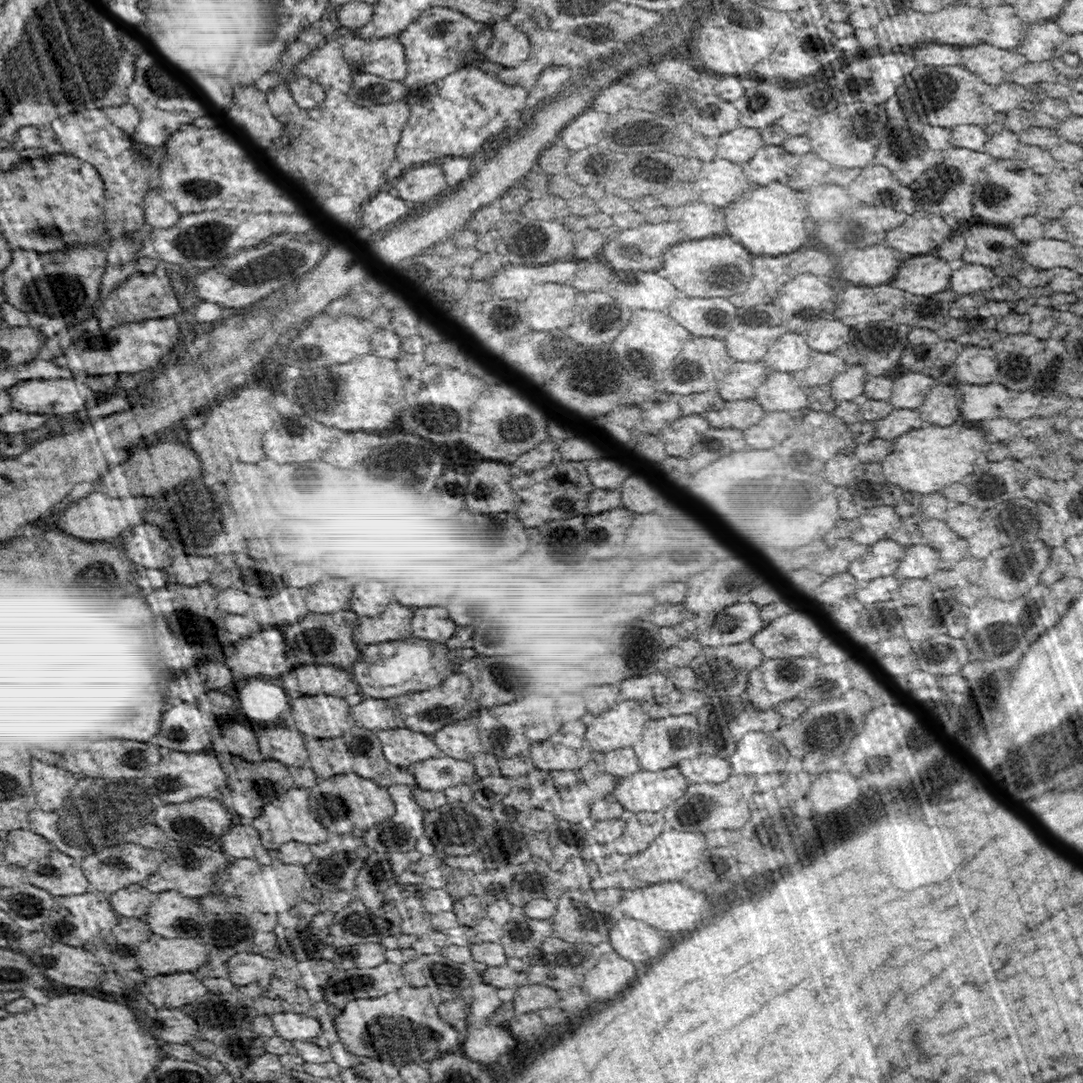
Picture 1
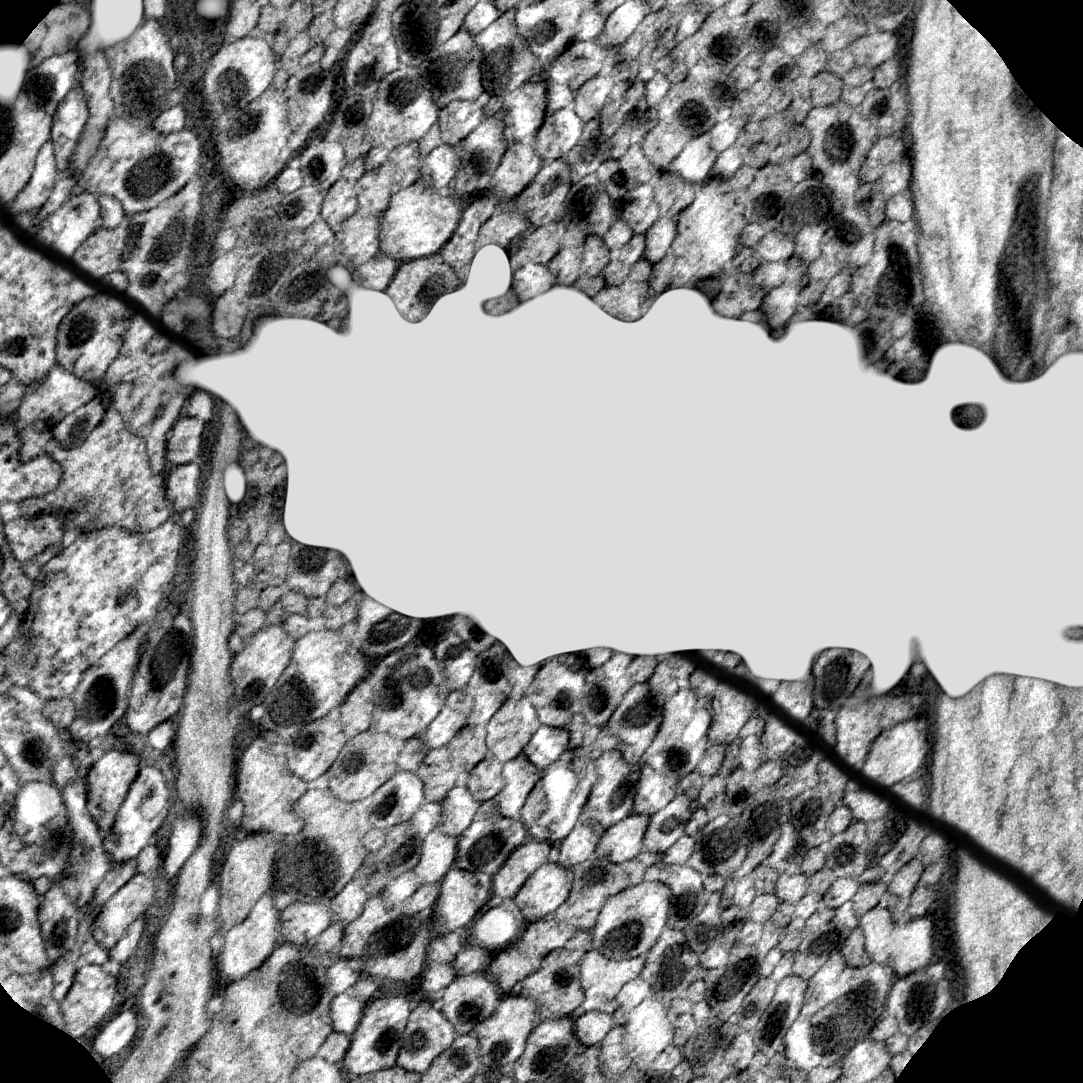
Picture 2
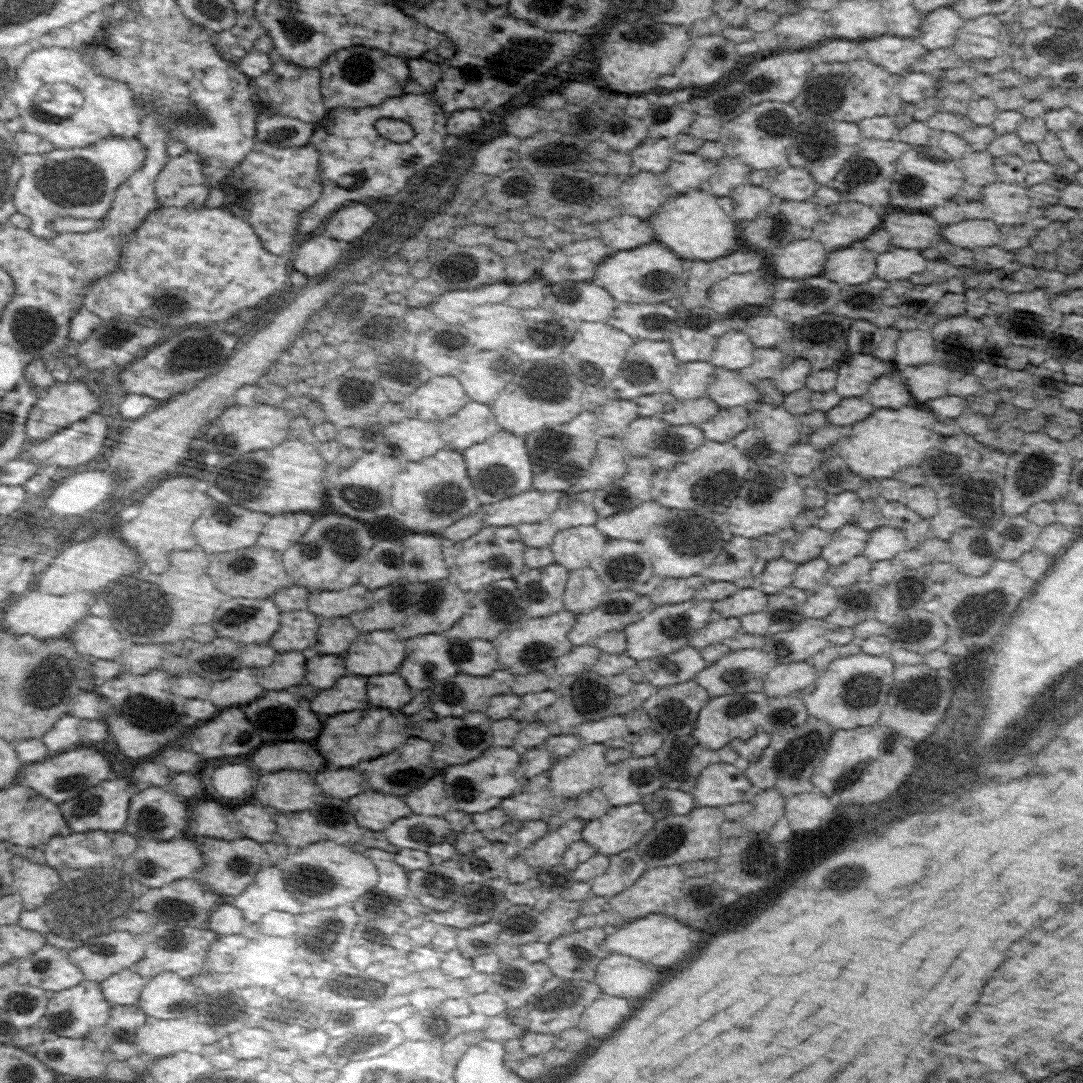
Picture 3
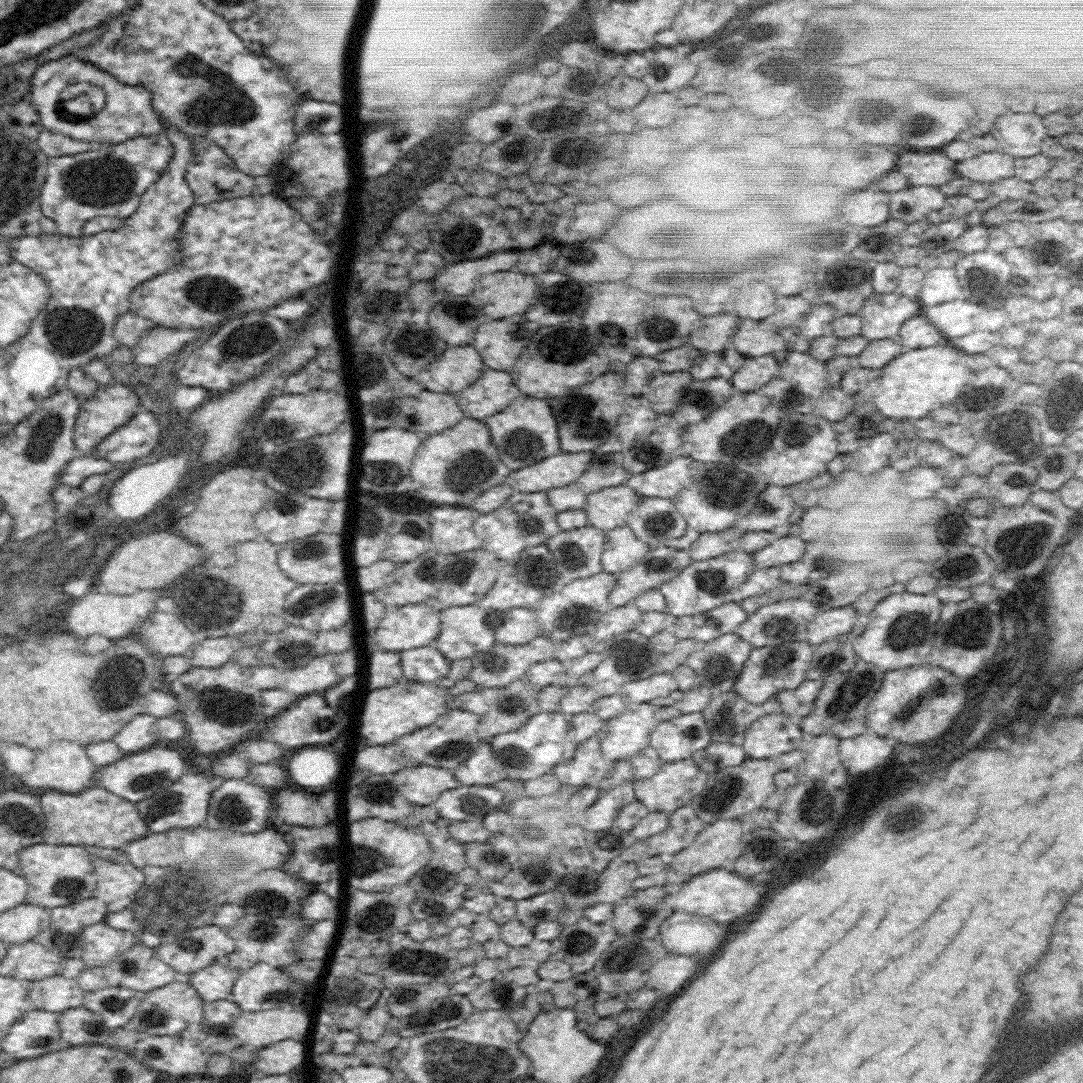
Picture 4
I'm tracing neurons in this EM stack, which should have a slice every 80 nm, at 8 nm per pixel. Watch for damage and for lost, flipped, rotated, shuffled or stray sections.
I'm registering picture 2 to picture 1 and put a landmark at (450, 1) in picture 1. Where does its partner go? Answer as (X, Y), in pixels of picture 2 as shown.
(65, 307)

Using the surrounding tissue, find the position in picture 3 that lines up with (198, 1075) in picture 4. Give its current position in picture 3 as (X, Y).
(98, 1079)

